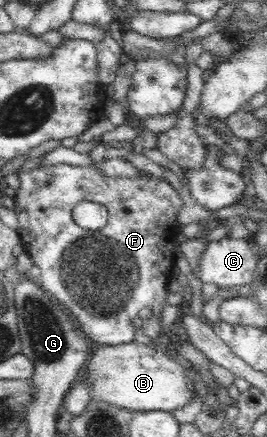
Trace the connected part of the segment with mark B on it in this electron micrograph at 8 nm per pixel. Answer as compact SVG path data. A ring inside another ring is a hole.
M125 343L117 346L94 346L92 355L88 361L87 372L89 375L85 381L92 381L94 389L89 395L89 401L101 400L109 402L117 407L126 407L134 412L138 411L173 411L179 407L185 407L192 401L196 400L195 387L192 387L192 377L190 370L179 365L173 357L162 353L162 351L143 343Z

